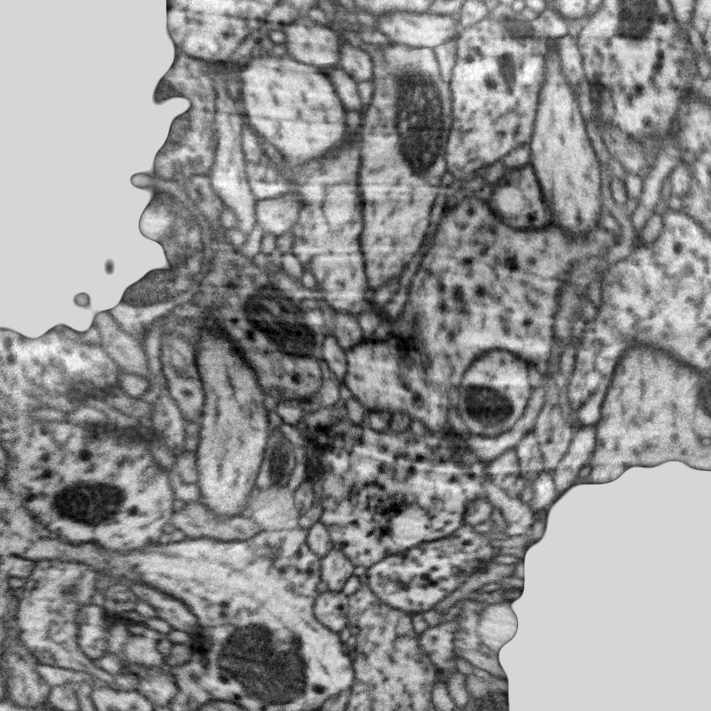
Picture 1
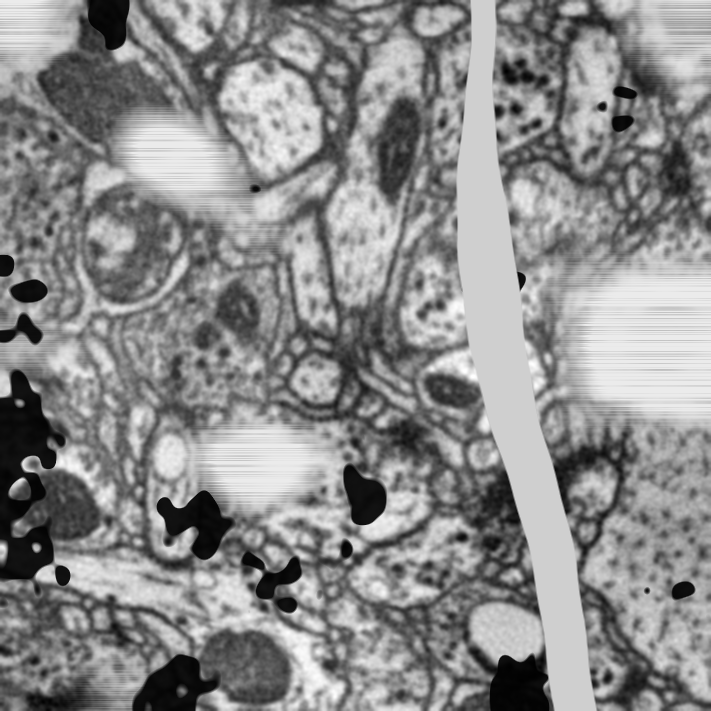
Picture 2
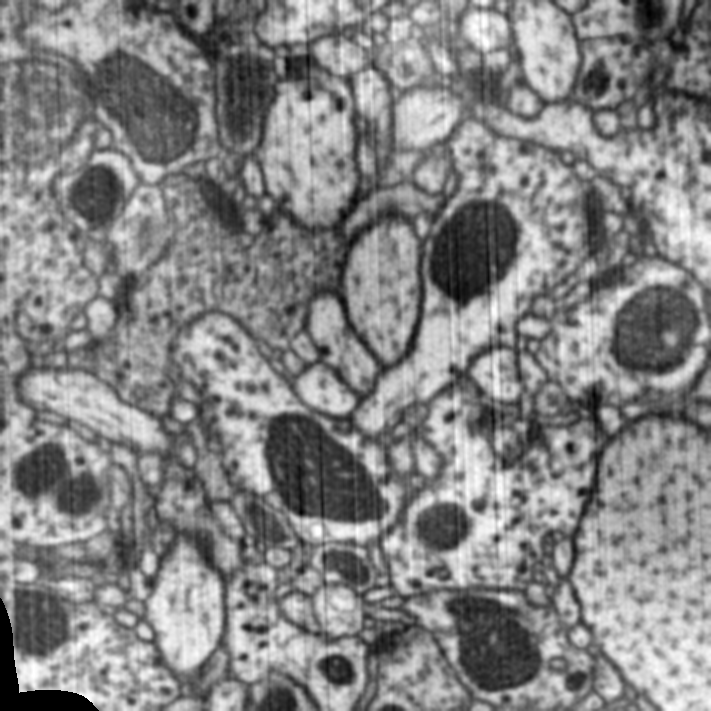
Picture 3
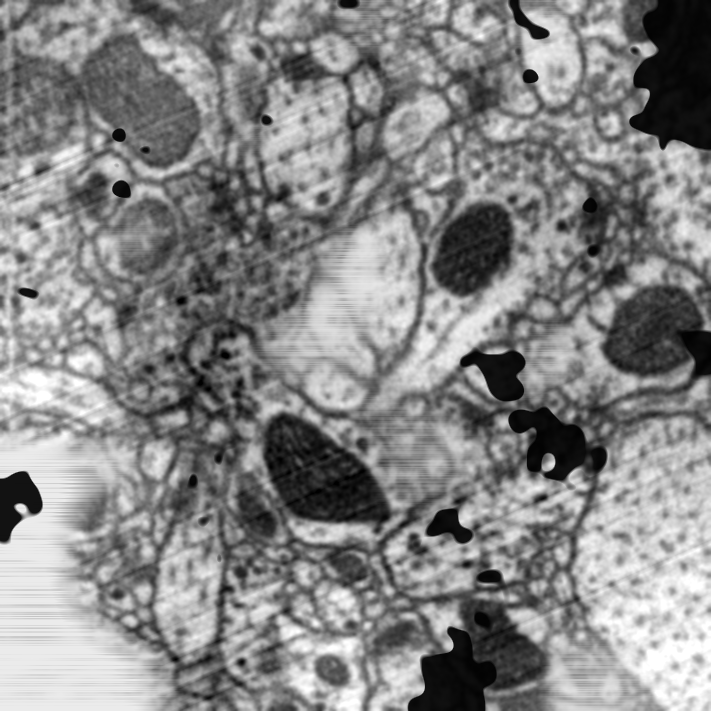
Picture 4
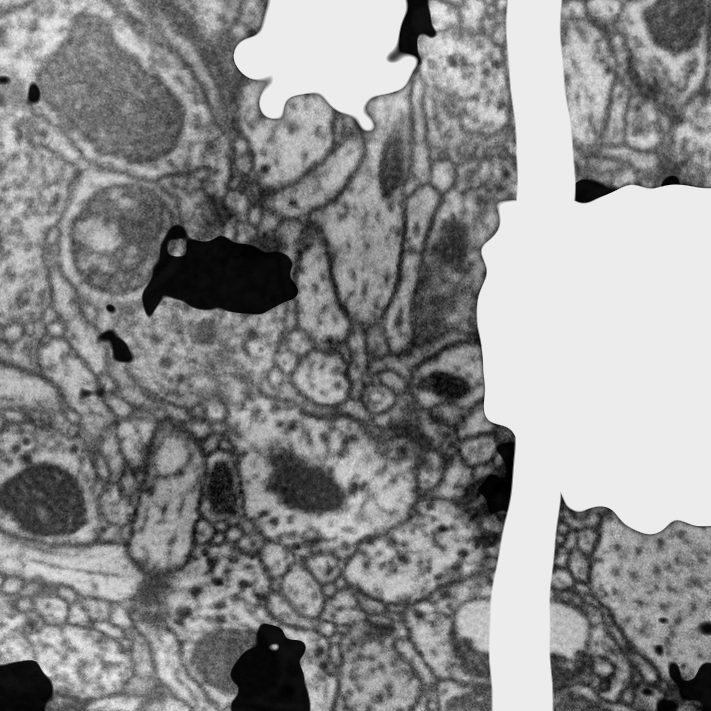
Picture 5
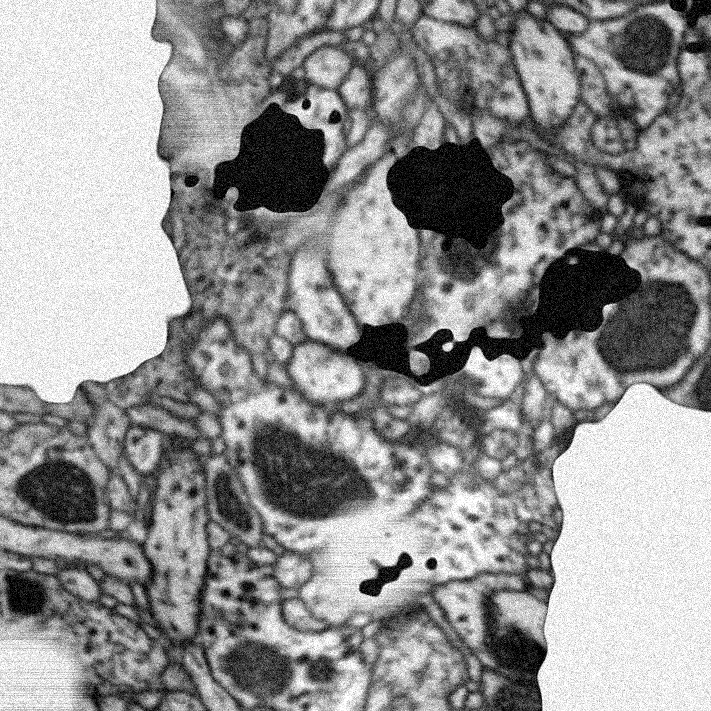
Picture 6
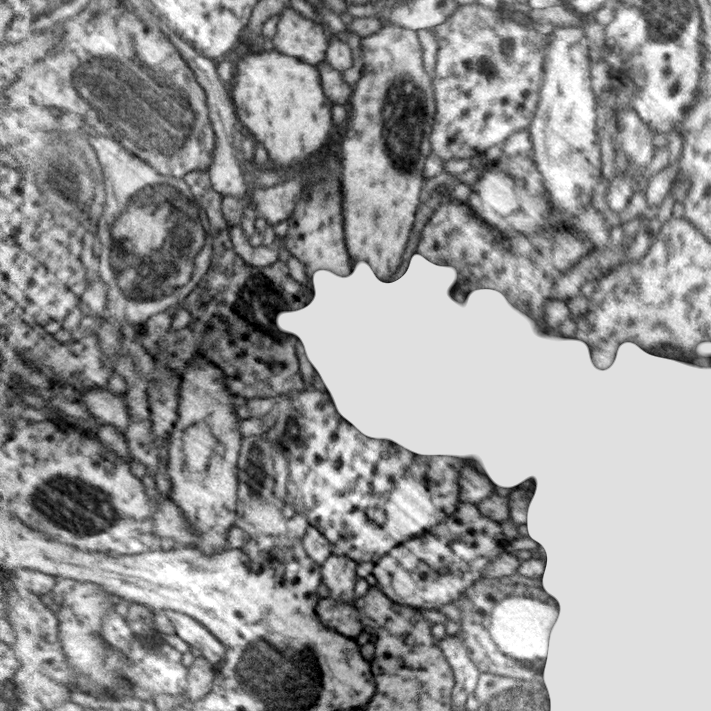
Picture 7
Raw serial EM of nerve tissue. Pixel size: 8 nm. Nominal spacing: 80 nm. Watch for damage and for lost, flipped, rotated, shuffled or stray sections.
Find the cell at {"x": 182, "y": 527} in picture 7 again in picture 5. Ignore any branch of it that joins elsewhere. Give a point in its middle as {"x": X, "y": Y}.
{"x": 118, "y": 509}

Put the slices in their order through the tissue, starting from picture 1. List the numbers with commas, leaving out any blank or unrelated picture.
1, 7, 2, 5, 6, 4, 3

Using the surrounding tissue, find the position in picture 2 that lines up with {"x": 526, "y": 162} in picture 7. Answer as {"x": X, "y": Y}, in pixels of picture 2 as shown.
{"x": 552, "y": 166}

